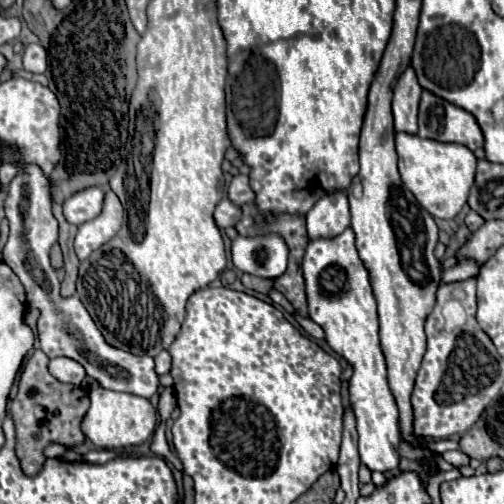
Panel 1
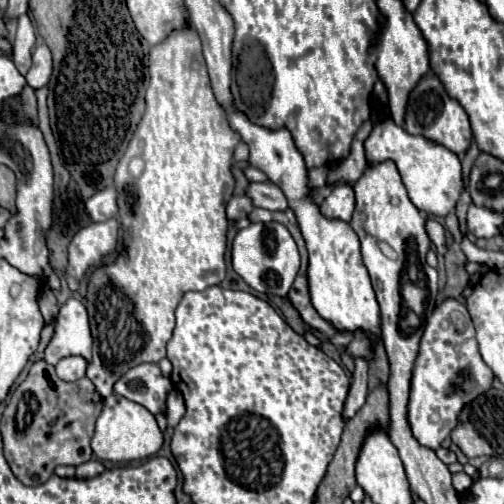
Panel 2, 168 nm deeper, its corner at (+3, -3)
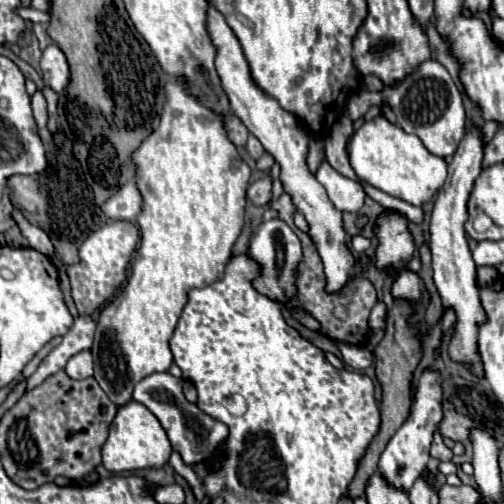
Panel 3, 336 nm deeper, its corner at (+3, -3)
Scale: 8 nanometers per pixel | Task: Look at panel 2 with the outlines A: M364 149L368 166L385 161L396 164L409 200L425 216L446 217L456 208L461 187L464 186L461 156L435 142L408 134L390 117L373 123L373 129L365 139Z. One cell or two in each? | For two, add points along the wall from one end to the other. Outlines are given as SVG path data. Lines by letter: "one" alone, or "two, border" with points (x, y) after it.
A: one

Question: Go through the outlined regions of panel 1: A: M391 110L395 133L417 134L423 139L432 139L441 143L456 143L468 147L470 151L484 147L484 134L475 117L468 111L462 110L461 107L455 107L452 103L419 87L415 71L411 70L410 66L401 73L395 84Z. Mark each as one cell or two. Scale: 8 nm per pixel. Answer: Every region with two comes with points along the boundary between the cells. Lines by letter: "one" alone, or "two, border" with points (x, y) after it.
A: two, border (423, 90), (418, 101), (417, 133)

